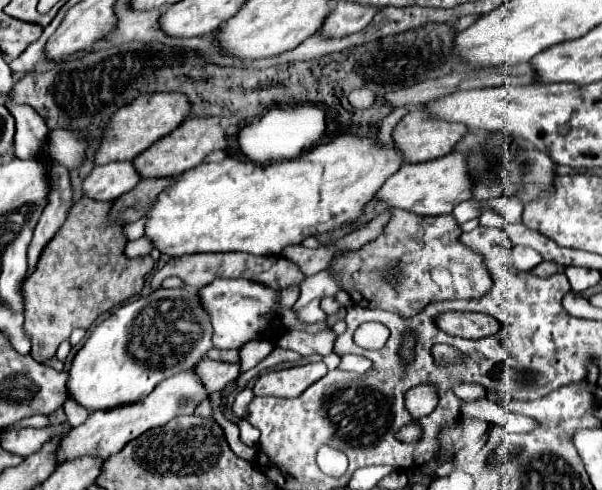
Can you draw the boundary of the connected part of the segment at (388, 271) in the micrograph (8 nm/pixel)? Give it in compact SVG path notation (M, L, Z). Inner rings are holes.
M393 209L391 219L393 219L391 225L395 225L393 229L389 229L391 233L383 231L377 239L367 243L363 249L337 255L331 265L331 271L337 273L341 287L351 295L355 305L359 305L363 297L363 301L369 301L369 307L393 311L401 317L413 317L429 303L445 301L445 299L477 299L493 287L493 279L485 269L483 259L459 243L461 229L459 225L455 227L457 221L453 219L453 215L447 213L437 217L423 217L409 211Z

